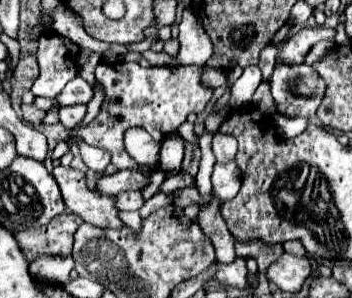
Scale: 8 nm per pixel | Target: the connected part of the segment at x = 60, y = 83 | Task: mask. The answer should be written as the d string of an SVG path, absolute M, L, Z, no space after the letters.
M43 34L37 48L39 78L35 80L31 92L35 96L55 98L65 88L65 84L79 74L79 52L81 48L69 38L59 34Z

